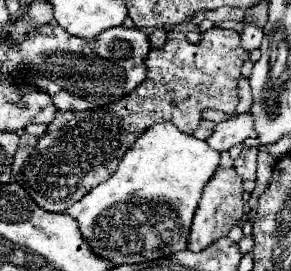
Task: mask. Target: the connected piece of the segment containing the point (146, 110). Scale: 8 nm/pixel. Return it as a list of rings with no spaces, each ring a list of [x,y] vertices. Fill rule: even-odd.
[[[212,28],[202,34],[202,42],[196,46],[190,44],[182,32],[168,32],[166,44],[160,50],[150,50],[146,56],[146,80],[136,92],[130,92],[104,108],[56,112],[56,118],[38,138],[38,144],[24,162],[16,182],[24,186],[40,208],[64,214],[94,186],[112,176],[122,156],[152,124],[172,120],[182,132],[194,134],[206,108],[232,116],[240,102],[238,80],[248,56],[250,52],[240,46],[236,30]]]

